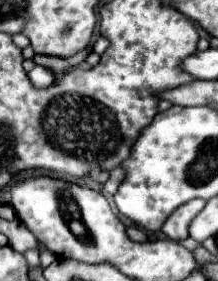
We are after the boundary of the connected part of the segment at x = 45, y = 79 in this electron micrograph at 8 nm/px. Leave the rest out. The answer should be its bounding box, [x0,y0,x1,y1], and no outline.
[29,66,55,88]

